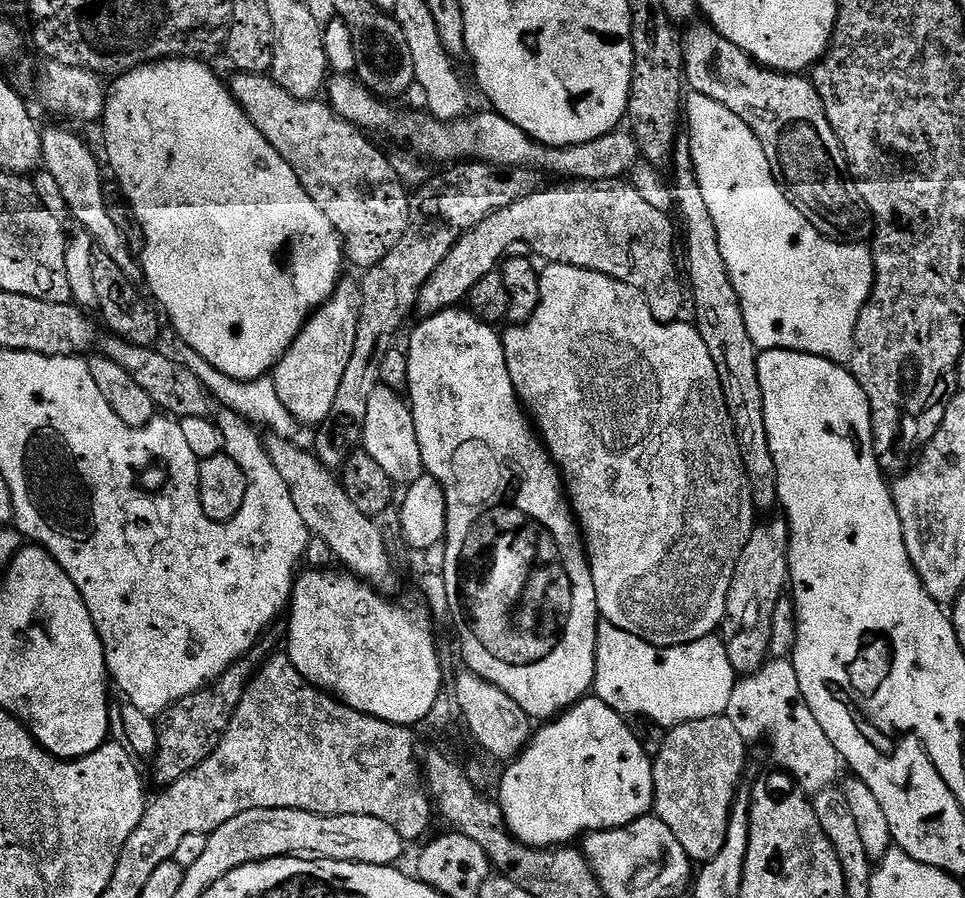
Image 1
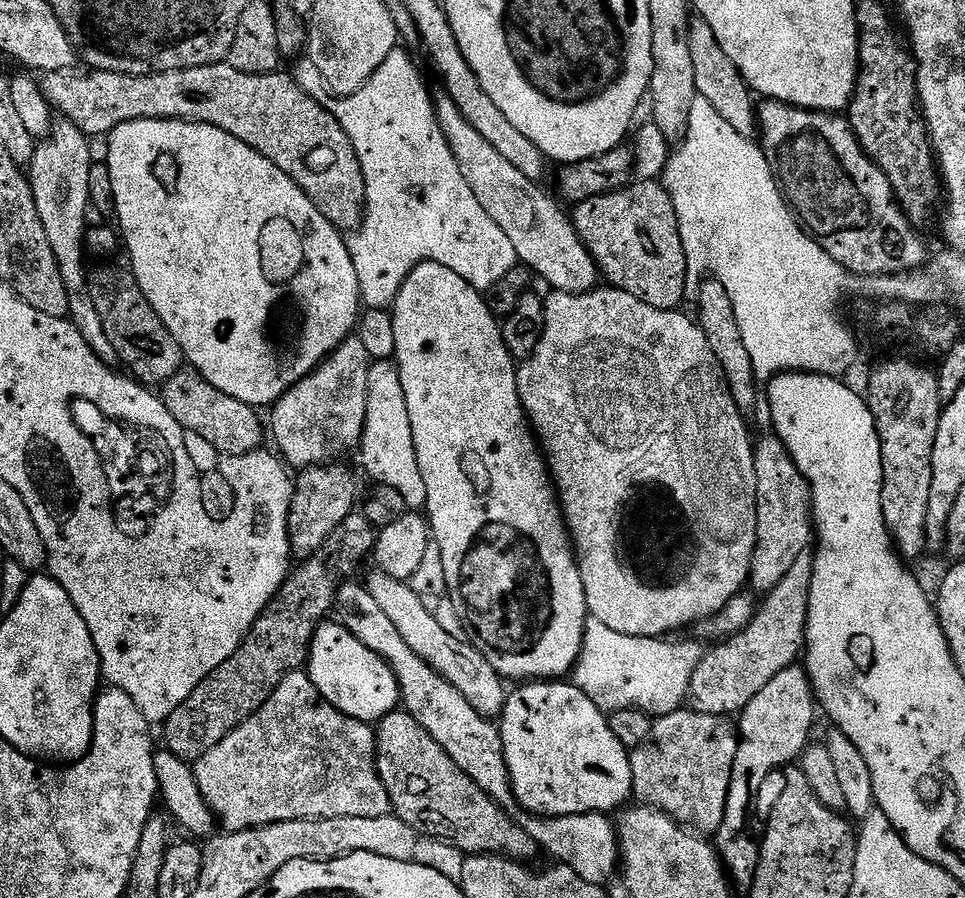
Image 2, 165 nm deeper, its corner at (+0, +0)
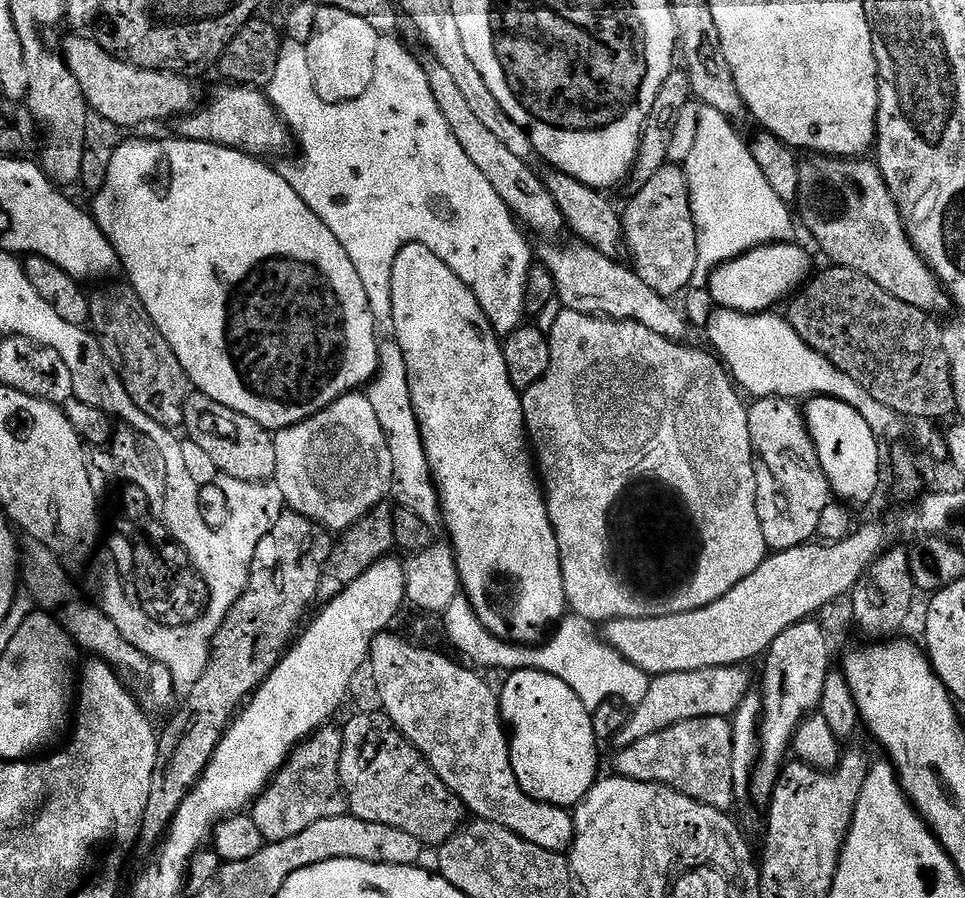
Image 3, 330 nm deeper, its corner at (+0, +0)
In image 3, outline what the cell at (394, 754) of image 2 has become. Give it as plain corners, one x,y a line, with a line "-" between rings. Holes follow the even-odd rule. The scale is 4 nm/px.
375,711
360,712
342,724
344,741
340,759
340,789
348,802
348,812
366,822
378,822
382,826
406,830
406,834
414,834
414,838
418,838
425,846
444,844
465,823
464,804
444,785
442,778
434,774
423,754
393,726
392,719
384,715
383,711

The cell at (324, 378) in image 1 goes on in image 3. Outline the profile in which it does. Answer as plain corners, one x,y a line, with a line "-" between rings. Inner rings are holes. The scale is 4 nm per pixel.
363,391
347,392
326,410
275,433
274,455
278,458
274,483
285,505
300,516
310,518
332,534
343,534
389,499
394,478
390,442
378,422
378,414

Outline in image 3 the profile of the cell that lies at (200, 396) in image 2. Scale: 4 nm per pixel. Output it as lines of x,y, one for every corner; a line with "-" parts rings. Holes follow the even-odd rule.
193,391
184,404
182,428
188,431
185,432
187,439
198,442
198,446
210,454
217,473
255,484
275,477
278,458
274,455
273,433
258,426
254,418
246,418
246,414
238,414
238,410
230,410
230,406
222,406
222,402
214,402
214,398

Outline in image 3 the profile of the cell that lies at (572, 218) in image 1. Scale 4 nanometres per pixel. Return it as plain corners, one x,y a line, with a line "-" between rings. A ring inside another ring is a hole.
667,164
622,208
624,247
631,267
658,295
676,298
691,285
698,266
698,238
692,217
688,175
678,164

